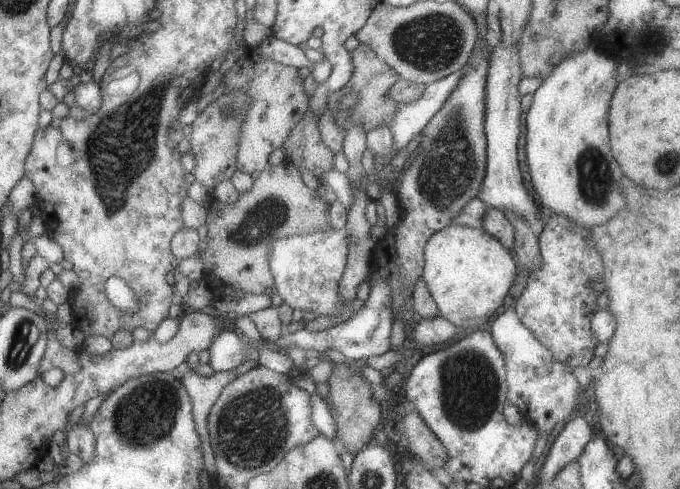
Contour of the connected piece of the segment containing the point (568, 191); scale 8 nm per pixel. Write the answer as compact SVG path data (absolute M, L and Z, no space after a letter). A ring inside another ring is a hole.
M591 42L583 51L574 51L564 57L544 77L541 87L533 92L533 101L525 114L525 151L529 176L537 198L537 204L547 207L552 213L564 215L582 228L607 223L625 207L621 195L623 173L610 152L608 136L608 111L614 89L618 84L618 64L605 56L598 44Z

